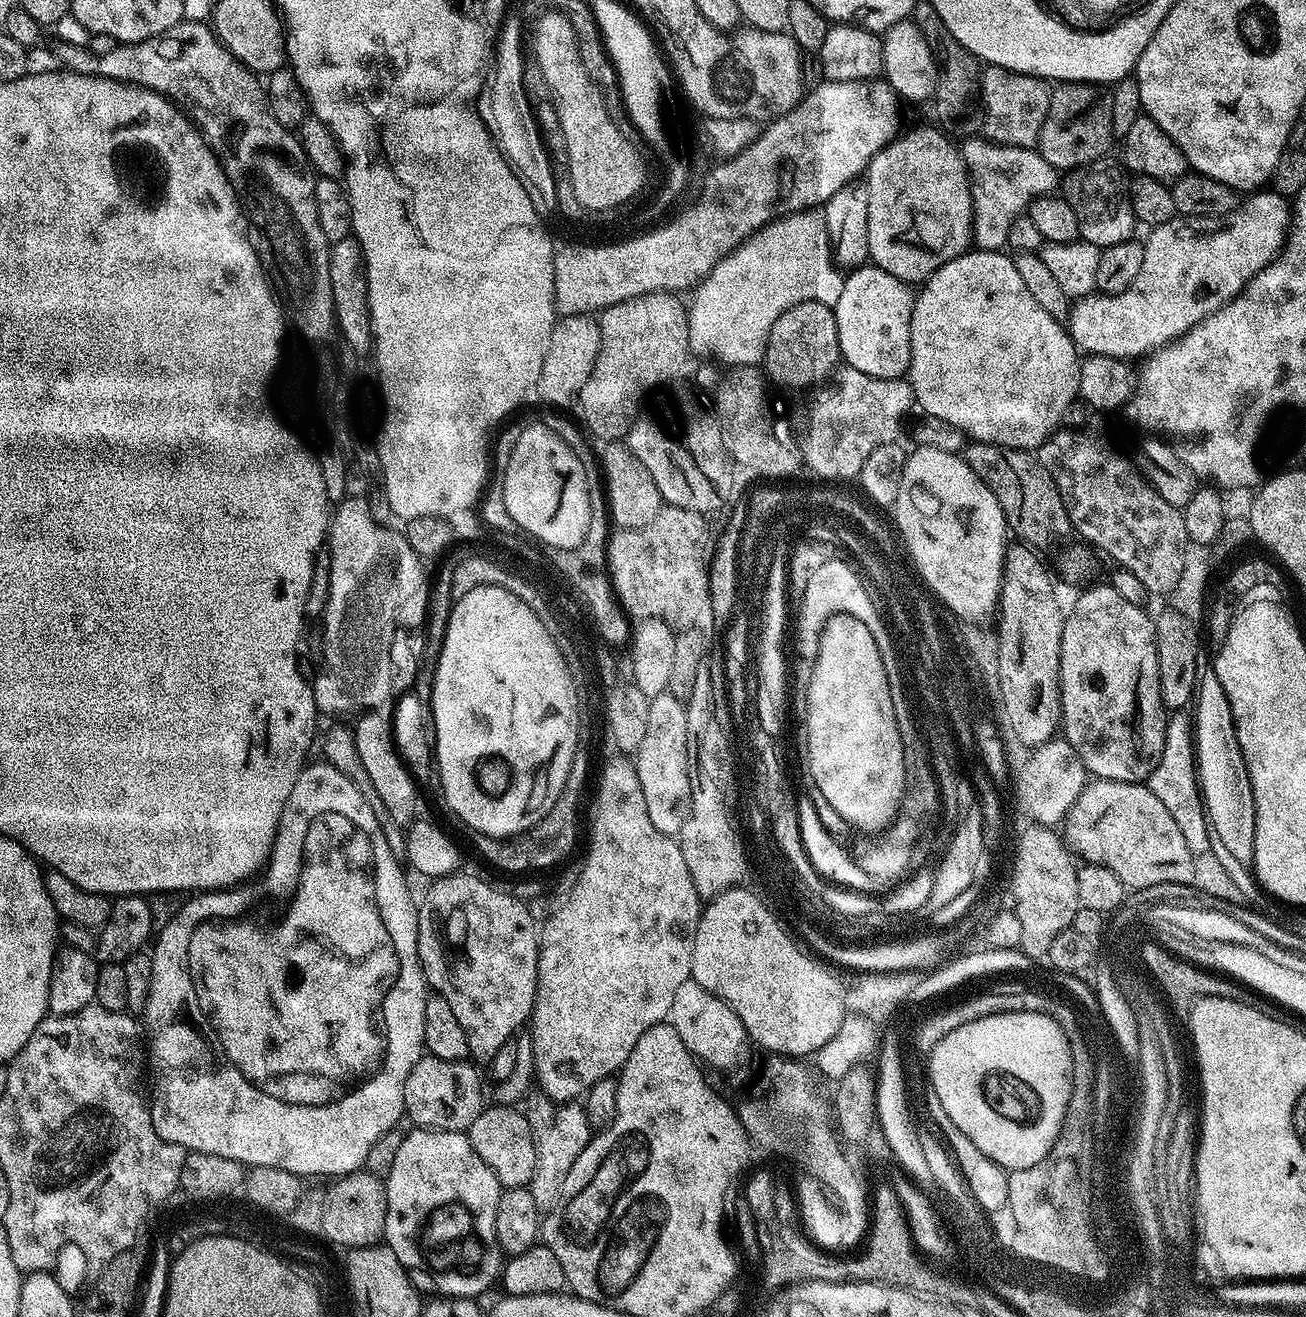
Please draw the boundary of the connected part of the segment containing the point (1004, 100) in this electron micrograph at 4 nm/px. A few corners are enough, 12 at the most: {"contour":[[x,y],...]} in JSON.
{"contour":[[1009,68],[980,74],[983,139],[1036,148],[1052,88]]}

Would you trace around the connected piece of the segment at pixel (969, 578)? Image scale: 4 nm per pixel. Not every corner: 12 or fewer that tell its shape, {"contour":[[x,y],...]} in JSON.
{"contour":[[908,452],[894,511],[964,617],[1000,600],[1010,529],[963,455]]}

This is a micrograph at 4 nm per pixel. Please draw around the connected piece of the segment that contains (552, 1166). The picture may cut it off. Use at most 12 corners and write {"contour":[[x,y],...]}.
{"contour":[[529,1095],[532,1181],[541,1213],[562,1182],[594,1129],[583,1103]]}

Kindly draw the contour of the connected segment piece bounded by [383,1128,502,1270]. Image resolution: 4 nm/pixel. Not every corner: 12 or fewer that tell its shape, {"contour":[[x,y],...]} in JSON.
{"contour":[[416,1128],[386,1177],[383,1243],[496,1224],[502,1191],[463,1132]]}

